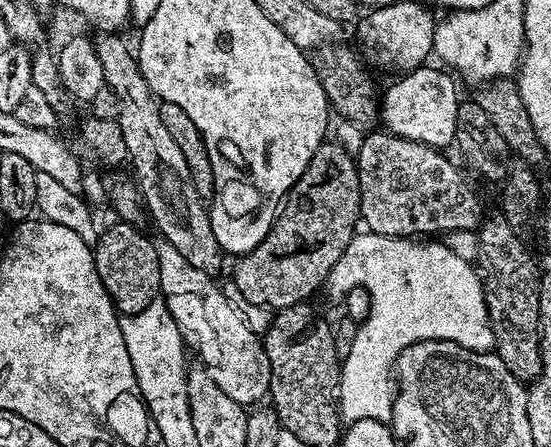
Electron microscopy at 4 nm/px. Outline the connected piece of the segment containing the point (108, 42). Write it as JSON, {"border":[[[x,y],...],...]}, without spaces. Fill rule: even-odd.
{"border":[[[99,32],[94,35],[93,41],[97,48],[97,56],[101,59],[101,68],[105,71],[106,86],[117,95],[117,100],[121,100],[121,112],[117,119],[121,132],[125,136],[125,148],[129,159],[129,167],[135,175],[133,181],[139,187],[139,193],[143,199],[143,204],[149,218],[155,221],[155,226],[159,229],[158,237],[164,242],[173,244],[193,268],[201,268],[201,272],[212,276],[218,275],[218,270],[222,268],[225,255],[221,247],[217,244],[217,236],[213,236],[213,224],[209,213],[208,203],[193,188],[193,176],[189,176],[189,164],[185,164],[185,155],[181,152],[180,146],[173,141],[173,136],[165,129],[165,123],[161,121],[161,108],[159,99],[145,84],[145,76],[141,76],[139,59],[136,51],[127,47],[127,42],[120,33]]]}

